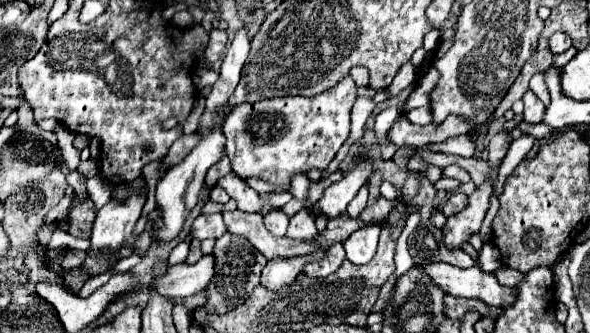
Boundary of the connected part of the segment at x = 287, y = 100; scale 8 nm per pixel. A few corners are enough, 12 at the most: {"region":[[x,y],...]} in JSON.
{"region":[[349,76],[313,98],[235,106],[233,172],[289,186],[349,136]]}

